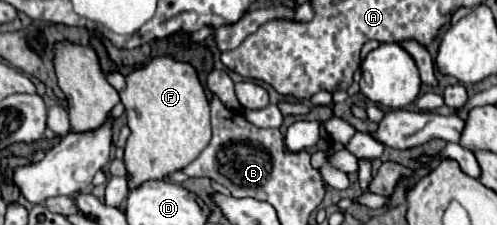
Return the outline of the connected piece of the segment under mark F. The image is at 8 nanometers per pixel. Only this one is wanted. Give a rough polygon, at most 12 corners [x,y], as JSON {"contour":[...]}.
{"contour":[[158,56],[126,76],[130,188],[210,142],[194,66]]}

